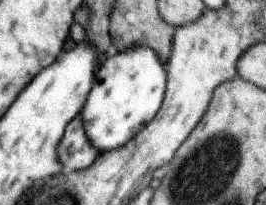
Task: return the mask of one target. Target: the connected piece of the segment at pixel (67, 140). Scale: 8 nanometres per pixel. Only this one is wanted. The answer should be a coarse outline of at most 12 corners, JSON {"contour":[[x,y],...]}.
{"contour":[[81,115],[65,129],[59,161],[65,171],[88,169],[97,160]]}

